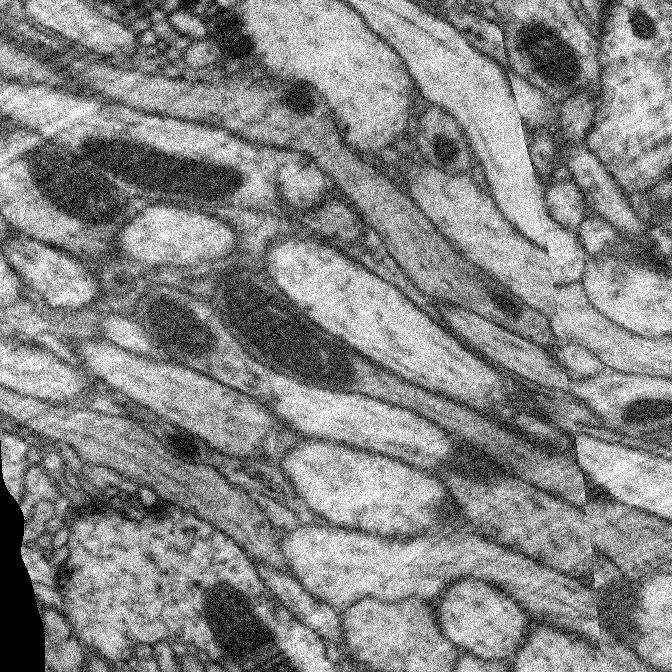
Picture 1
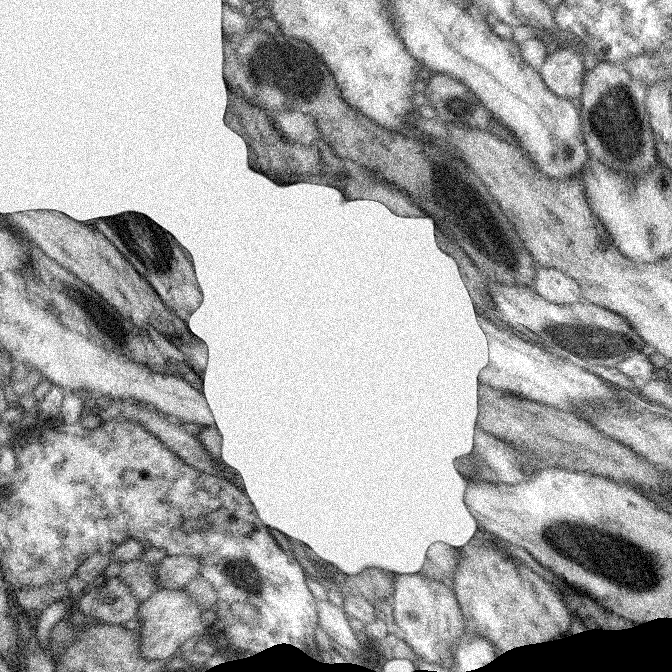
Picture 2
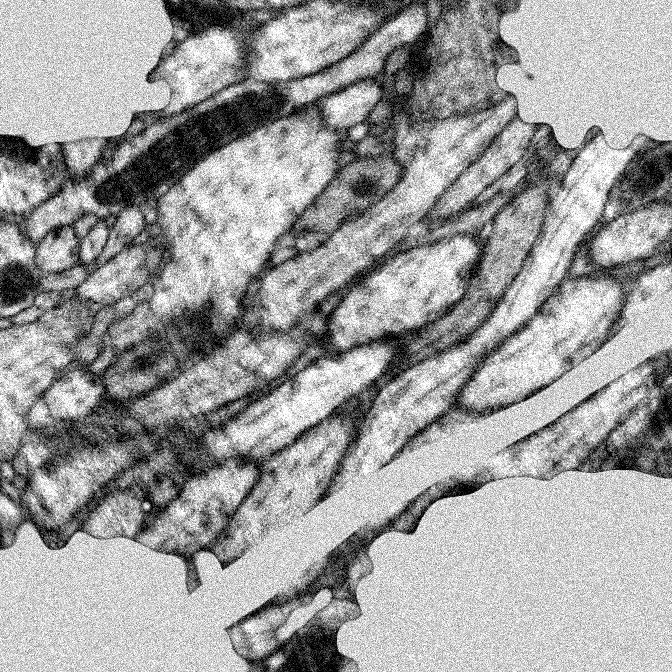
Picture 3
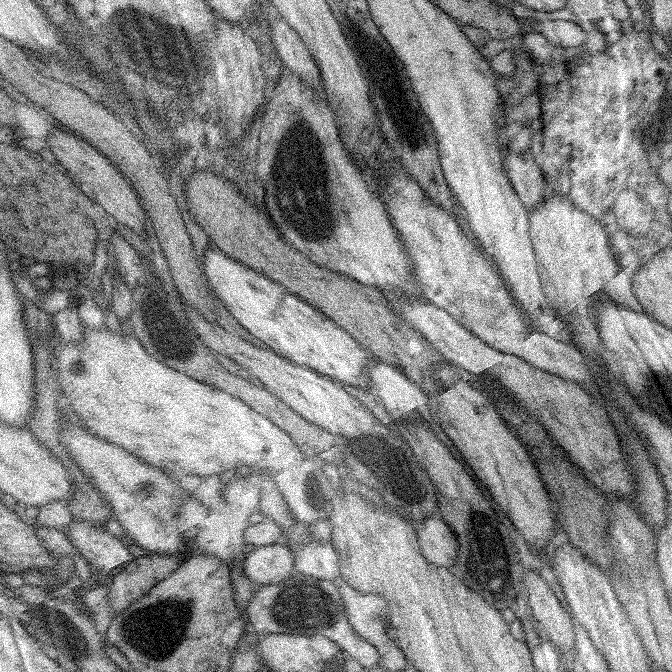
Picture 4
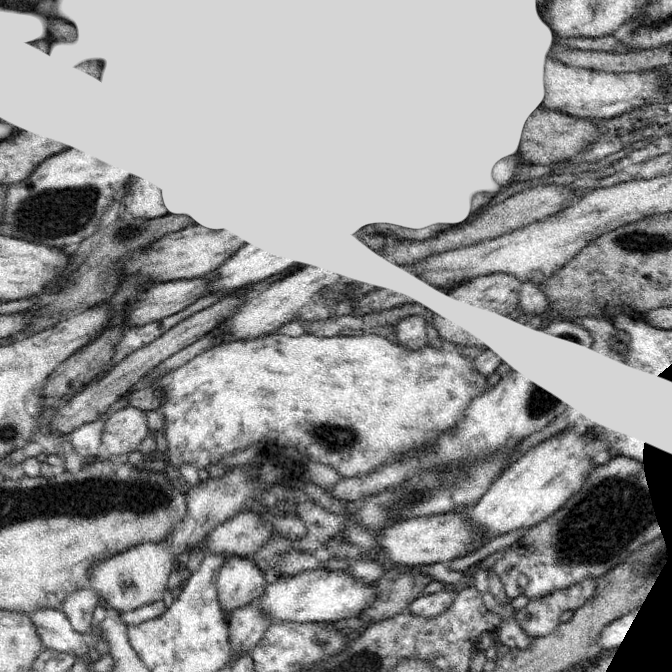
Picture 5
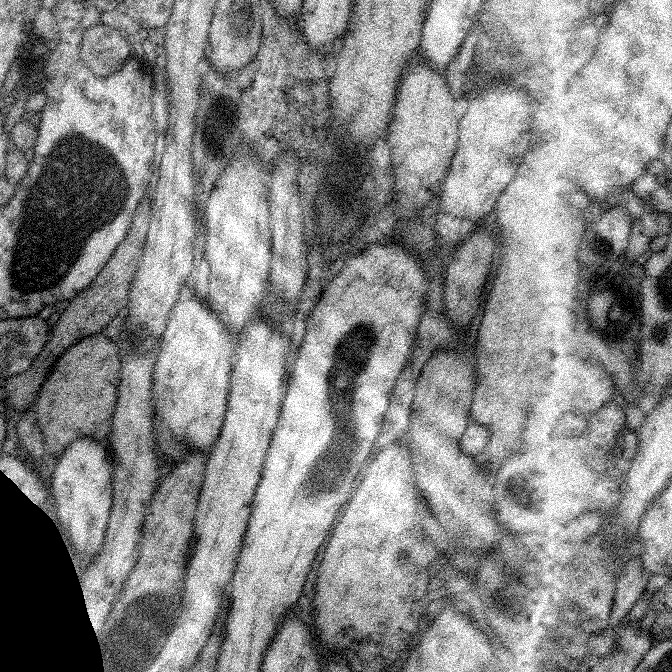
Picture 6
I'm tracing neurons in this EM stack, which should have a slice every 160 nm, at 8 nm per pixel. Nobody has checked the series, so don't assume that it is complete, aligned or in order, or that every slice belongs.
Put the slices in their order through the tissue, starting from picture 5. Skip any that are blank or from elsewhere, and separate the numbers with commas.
5, 3, 4, 2, 1, 6

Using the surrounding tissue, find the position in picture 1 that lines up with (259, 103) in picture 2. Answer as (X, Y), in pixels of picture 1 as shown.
(268, 147)

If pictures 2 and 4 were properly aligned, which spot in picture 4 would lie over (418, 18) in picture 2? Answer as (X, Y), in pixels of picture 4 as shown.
(139, 460)

